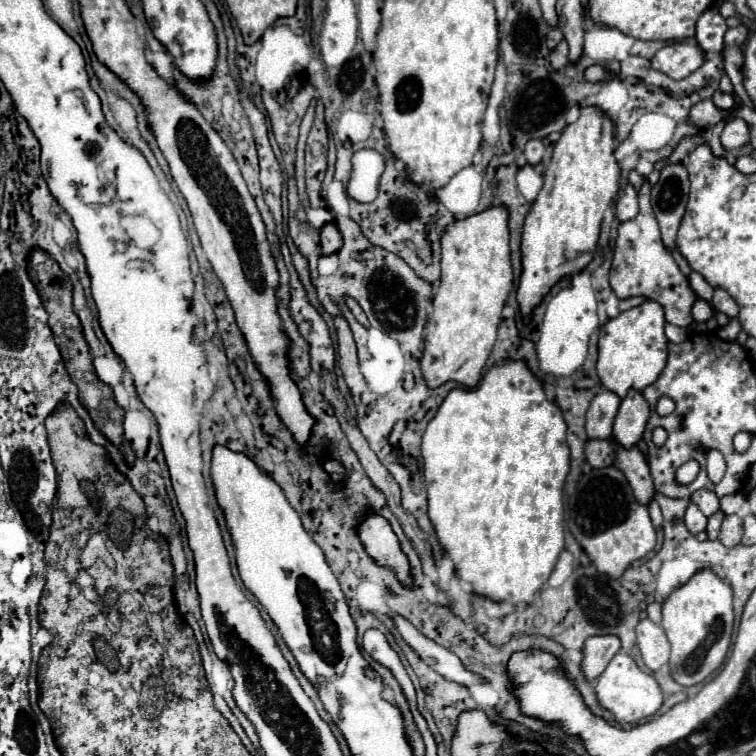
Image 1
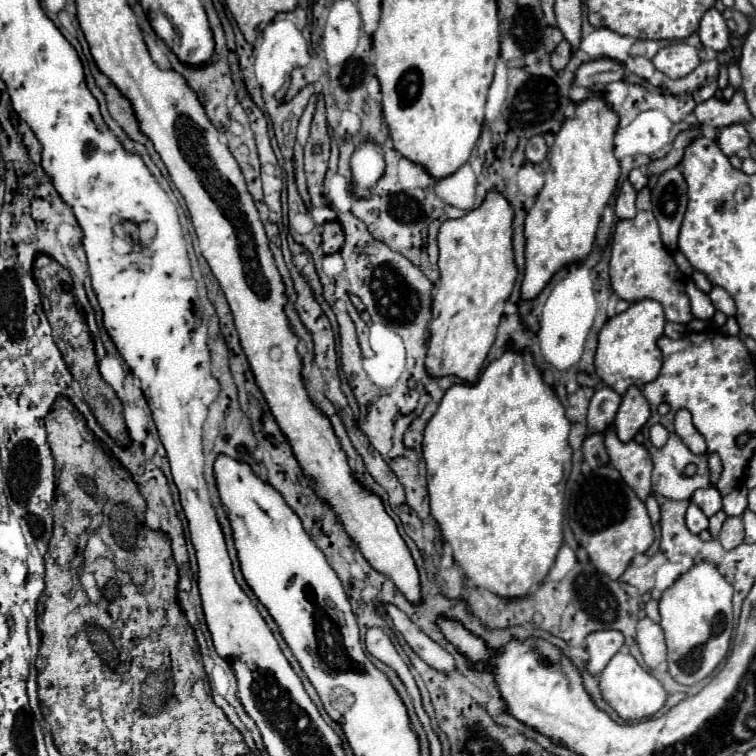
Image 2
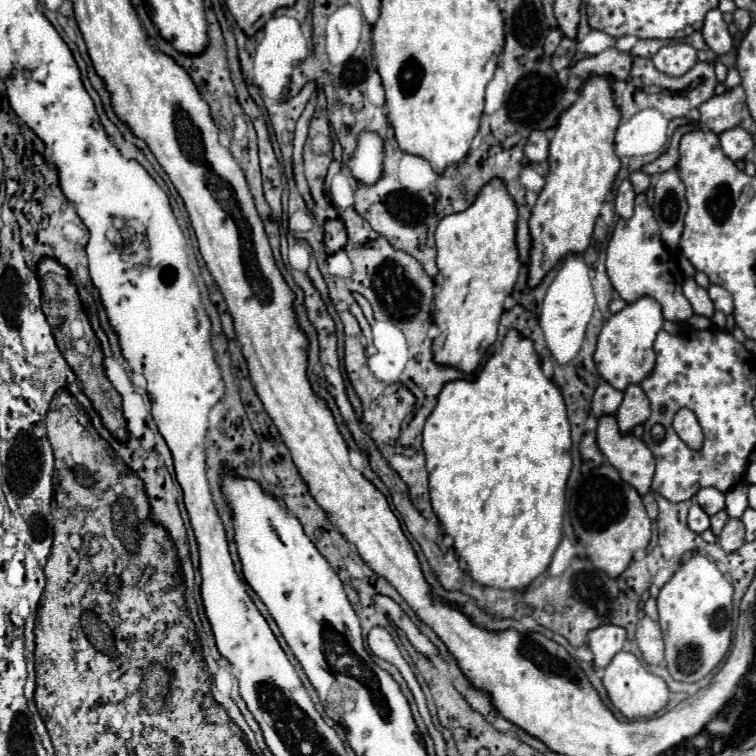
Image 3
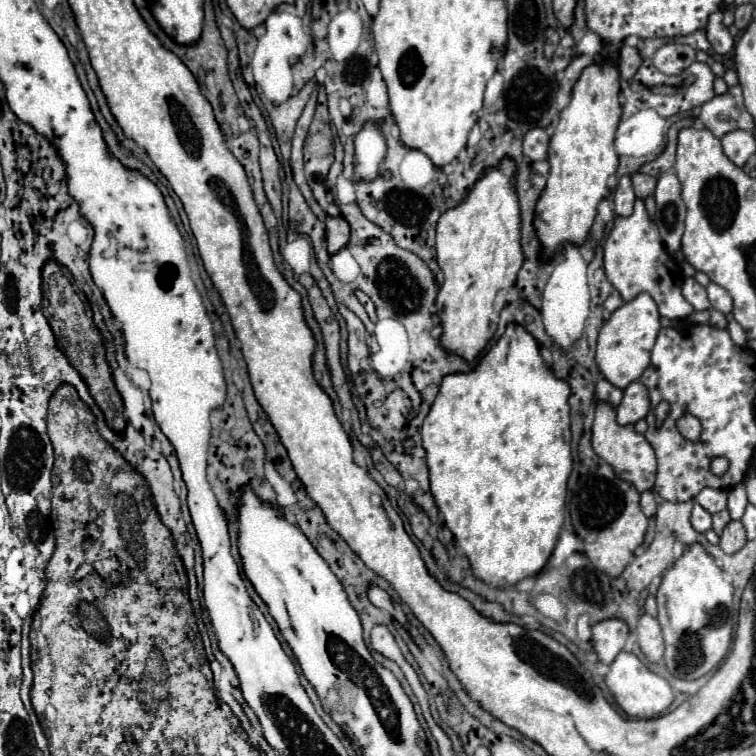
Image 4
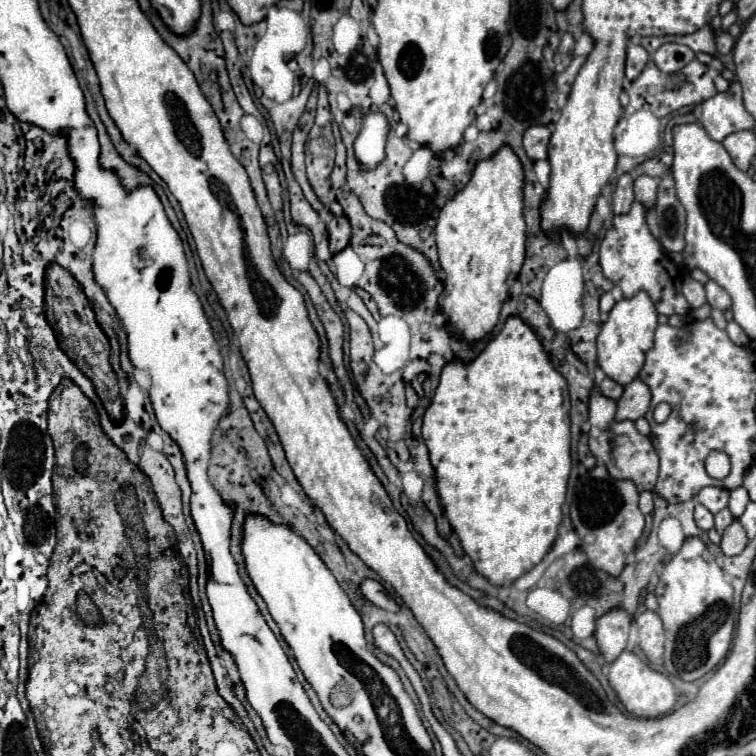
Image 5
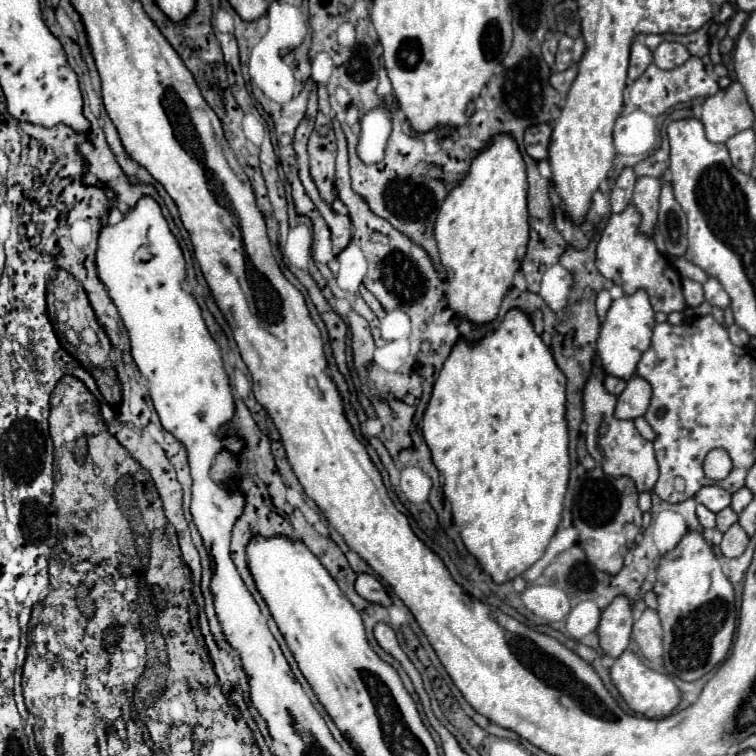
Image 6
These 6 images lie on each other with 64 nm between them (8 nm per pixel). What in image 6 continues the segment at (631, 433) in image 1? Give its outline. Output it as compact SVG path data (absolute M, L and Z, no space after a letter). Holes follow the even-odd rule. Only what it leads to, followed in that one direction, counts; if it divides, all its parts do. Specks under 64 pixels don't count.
M632 376L628 380L624 392L618 396L616 418L634 420L638 416L644 416L644 412L646 412L646 408L650 404L650 396L652 396L650 384L640 376Z

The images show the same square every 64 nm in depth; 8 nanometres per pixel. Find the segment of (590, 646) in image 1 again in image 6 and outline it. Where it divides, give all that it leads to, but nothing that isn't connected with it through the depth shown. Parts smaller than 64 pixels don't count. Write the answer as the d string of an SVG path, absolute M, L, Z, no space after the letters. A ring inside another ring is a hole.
M624 594L616 596L612 604L602 612L596 630L600 636L600 646L608 656L618 658L628 648L632 624L634 624L634 610L630 598Z

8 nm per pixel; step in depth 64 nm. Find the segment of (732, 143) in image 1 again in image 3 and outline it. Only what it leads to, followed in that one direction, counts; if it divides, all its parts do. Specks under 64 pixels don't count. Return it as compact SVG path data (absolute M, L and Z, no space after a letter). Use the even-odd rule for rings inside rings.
M732 128L732 130L726 130L720 134L720 144L722 144L722 150L724 154L738 162L738 160L744 160L744 156L754 148L754 140L752 136L744 130L744 128Z

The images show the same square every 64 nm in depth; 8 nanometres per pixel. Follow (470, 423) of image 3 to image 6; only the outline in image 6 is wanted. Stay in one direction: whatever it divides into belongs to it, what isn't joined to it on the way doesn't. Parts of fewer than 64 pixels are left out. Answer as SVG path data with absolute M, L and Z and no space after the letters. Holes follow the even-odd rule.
M512 308L506 312L504 320L500 322L500 326L492 334L488 334L476 342L468 342L466 338L460 336L460 340L454 344L450 356L446 358L446 362L440 370L440 376L438 376L434 390L432 390L432 398L430 398L428 408L424 412L422 434L424 434L424 440L430 448L430 452L432 452L432 460L436 464L436 468L444 476L444 496L452 504L452 520L460 528L460 536L462 536L462 542L468 548L468 552L480 562L482 570L488 572L496 584L514 580L516 576L524 574L534 562L538 562L542 558L550 538L554 536L560 518L562 518L562 504L564 504L564 494L566 494L566 486L568 486L568 472L570 472L568 428L566 428L566 418L564 418L564 412L566 412L564 388L566 388L566 376L558 368L552 350L534 332L530 316L524 316L524 312L520 312L520 308Z

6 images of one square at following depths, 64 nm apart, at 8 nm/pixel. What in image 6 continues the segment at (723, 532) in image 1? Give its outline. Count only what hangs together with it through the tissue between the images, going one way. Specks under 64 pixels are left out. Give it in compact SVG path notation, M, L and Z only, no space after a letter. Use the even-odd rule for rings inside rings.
M732 524L732 528L724 534L724 540L720 544L720 552L726 558L736 558L744 552L746 546L748 546L748 534L742 530L740 524Z

